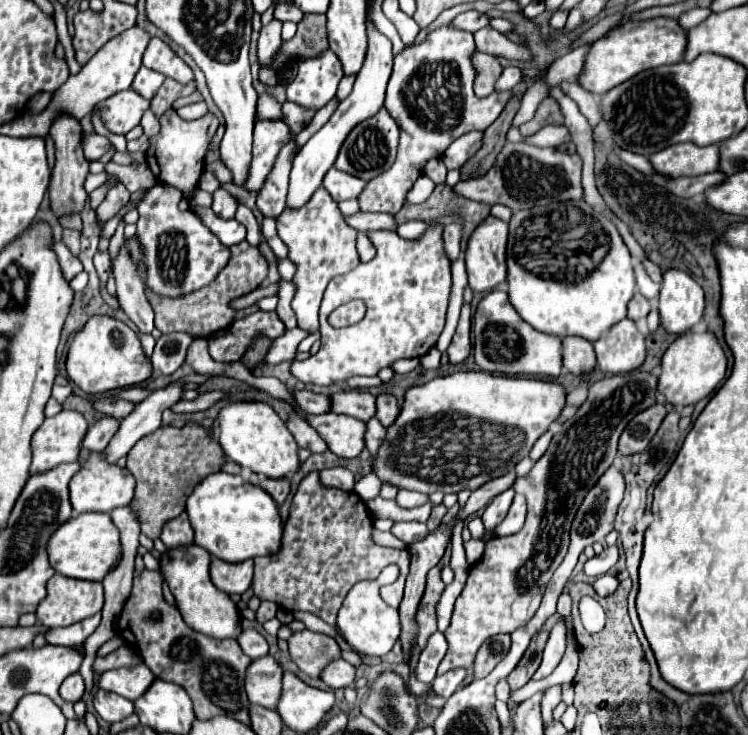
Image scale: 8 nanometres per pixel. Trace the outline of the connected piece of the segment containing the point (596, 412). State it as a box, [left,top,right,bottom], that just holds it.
[437,371,657,675]

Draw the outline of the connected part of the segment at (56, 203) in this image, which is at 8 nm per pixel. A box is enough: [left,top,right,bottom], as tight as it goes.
[49,113,89,215]

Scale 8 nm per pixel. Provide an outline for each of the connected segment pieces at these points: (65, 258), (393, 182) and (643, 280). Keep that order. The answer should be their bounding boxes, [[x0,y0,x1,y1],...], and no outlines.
[[53,243,83,281],[357,25,528,213],[635,267,661,299]]

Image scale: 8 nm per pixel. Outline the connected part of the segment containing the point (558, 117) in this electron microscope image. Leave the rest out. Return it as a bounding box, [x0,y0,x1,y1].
[519,97,563,135]

